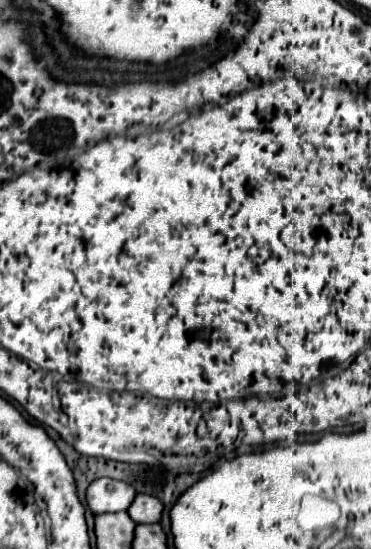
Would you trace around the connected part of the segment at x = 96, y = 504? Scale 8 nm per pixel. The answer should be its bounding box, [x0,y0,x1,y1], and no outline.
[86,479,136,513]

